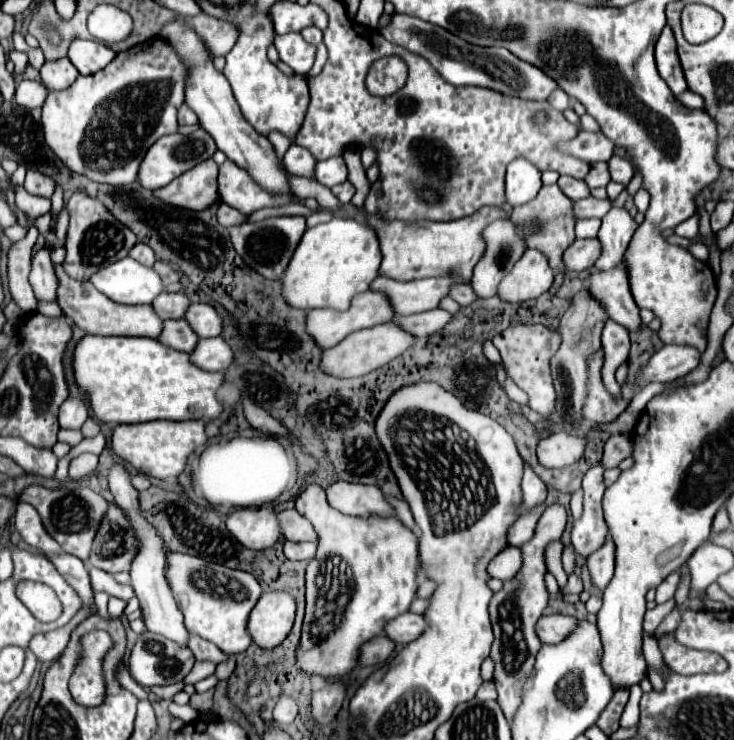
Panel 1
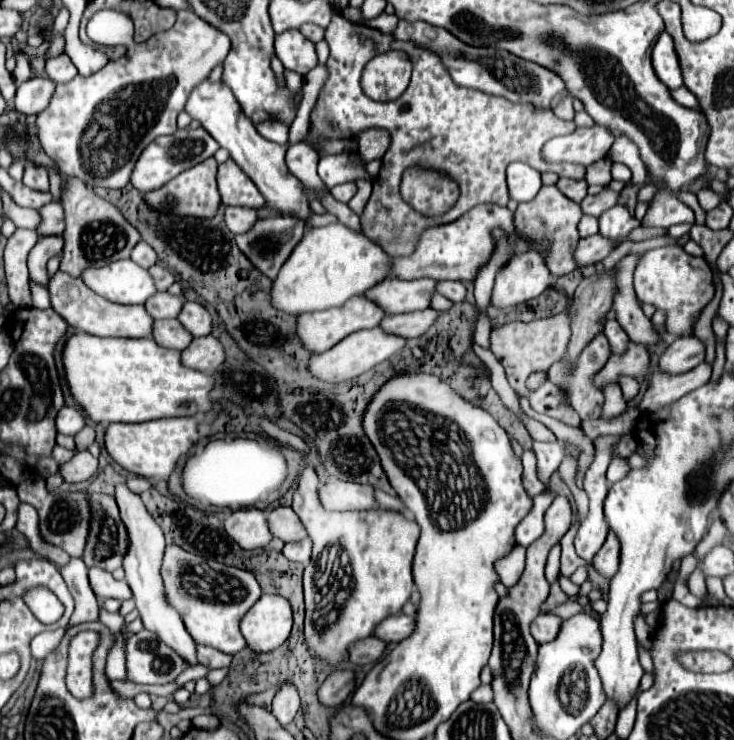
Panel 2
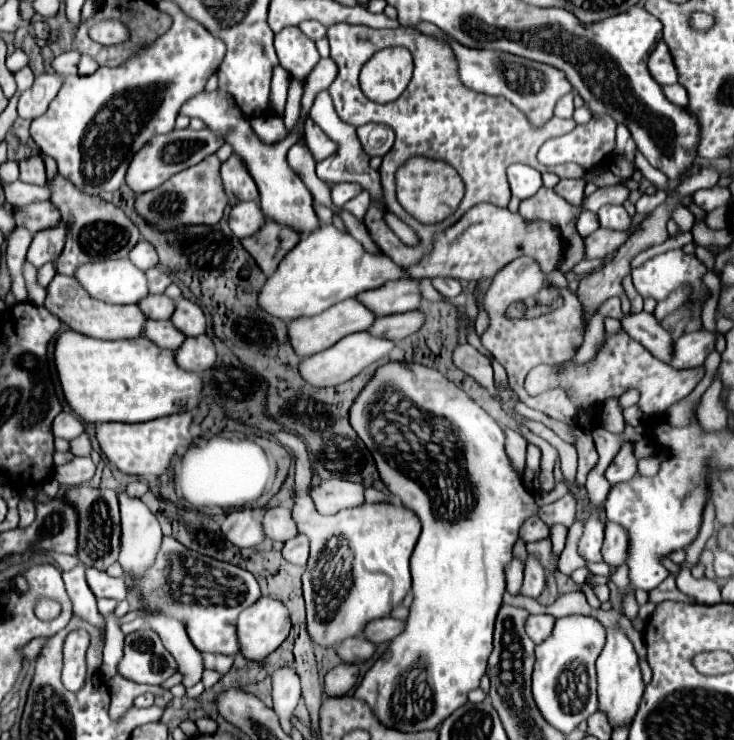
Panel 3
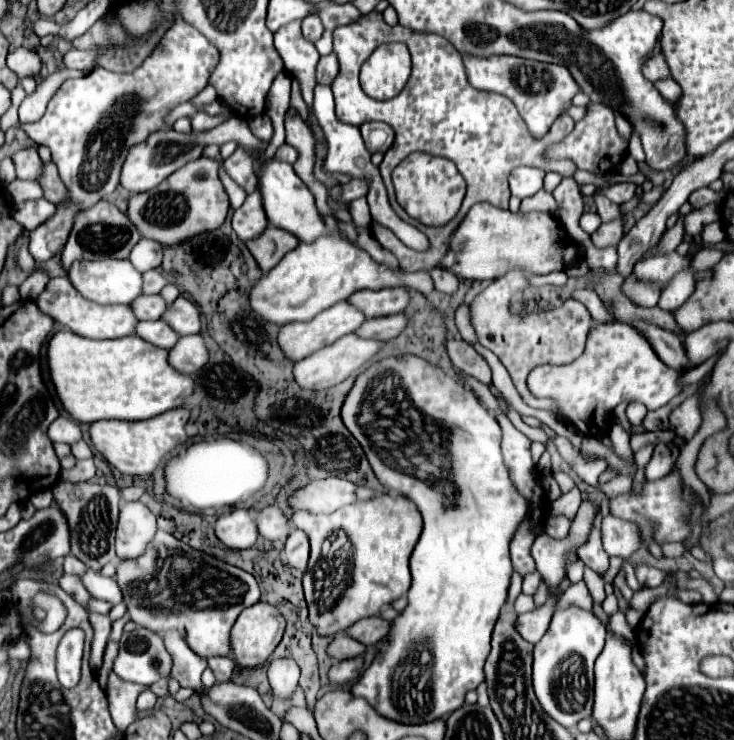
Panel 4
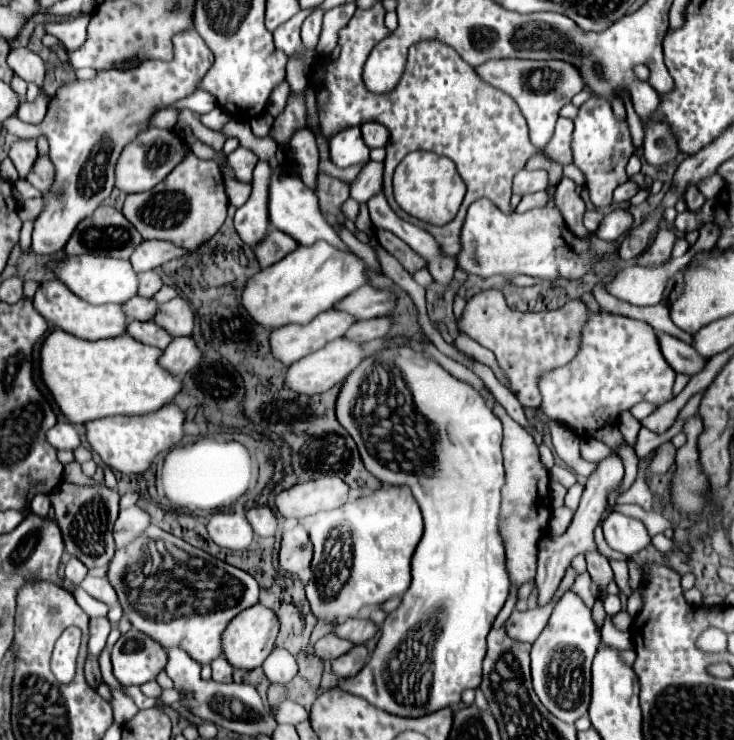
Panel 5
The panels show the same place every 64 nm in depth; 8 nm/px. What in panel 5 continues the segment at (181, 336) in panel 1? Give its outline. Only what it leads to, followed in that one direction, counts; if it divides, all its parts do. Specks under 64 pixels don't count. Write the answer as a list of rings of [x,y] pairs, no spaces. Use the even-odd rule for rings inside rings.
[[[128,322],[126,334],[132,336],[134,340],[140,340],[144,344],[156,346],[160,350],[164,350],[170,344],[170,340],[172,340],[172,336],[166,334],[166,330],[160,328],[154,322]]]

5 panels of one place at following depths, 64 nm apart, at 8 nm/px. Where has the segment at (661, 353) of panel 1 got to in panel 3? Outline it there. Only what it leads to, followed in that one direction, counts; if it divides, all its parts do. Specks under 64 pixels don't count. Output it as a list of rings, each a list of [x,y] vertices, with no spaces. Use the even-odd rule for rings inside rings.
[[[704,328],[684,334],[674,342],[674,358],[672,366],[676,370],[684,368],[698,368],[704,364],[706,356],[714,350],[716,346],[716,336],[718,332],[708,332]]]

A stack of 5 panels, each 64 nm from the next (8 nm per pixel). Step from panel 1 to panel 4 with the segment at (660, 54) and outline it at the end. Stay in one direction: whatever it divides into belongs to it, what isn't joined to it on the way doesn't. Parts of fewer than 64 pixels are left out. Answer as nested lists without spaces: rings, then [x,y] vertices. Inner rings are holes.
[[[654,56],[650,58],[644,66],[642,66],[642,74],[650,80],[650,82],[656,82],[658,78],[666,78],[670,74],[666,62],[664,62],[664,56]]]

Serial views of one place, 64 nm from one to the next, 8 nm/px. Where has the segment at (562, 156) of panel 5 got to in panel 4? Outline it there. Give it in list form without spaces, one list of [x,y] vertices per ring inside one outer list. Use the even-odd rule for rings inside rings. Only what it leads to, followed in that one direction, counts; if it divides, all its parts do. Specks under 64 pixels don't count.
[[[372,10],[366,14],[362,20],[352,22],[348,26],[340,26],[334,30],[334,52],[338,54],[340,62],[340,72],[332,82],[332,92],[334,92],[334,102],[336,102],[336,118],[346,124],[360,126],[364,122],[381,121],[392,126],[394,130],[394,142],[389,150],[385,152],[380,165],[380,175],[386,190],[388,190],[388,200],[394,212],[408,224],[416,226],[422,230],[428,240],[430,240],[430,250],[426,252],[412,252],[406,244],[402,244],[394,232],[390,232],[384,226],[378,226],[372,222],[372,234],[374,238],[390,250],[398,262],[400,268],[406,272],[418,272],[418,270],[430,270],[432,266],[438,264],[438,258],[446,254],[446,242],[450,242],[450,234],[458,228],[466,212],[470,210],[472,204],[476,202],[490,202],[502,210],[508,208],[510,200],[510,188],[508,188],[508,176],[512,168],[518,166],[536,166],[546,172],[558,172],[562,176],[572,176],[576,166],[572,160],[544,160],[544,150],[562,138],[570,134],[574,128],[574,120],[570,116],[560,116],[550,132],[542,138],[536,140],[526,128],[526,122],[522,122],[522,116],[518,114],[514,102],[502,94],[494,92],[484,92],[484,90],[474,90],[466,78],[466,68],[458,66],[458,50],[442,36],[438,34],[414,34],[412,30],[406,30],[402,26],[390,28],[382,20],[382,12]],[[386,42],[404,42],[410,48],[412,54],[412,76],[408,78],[404,90],[390,98],[390,100],[374,100],[370,98],[358,82],[358,72],[360,64],[368,60],[368,56]],[[412,152],[430,152],[434,156],[444,156],[452,160],[458,168],[458,172],[464,176],[468,184],[466,198],[462,202],[460,212],[456,214],[454,220],[450,220],[442,228],[428,228],[420,224],[418,220],[410,218],[402,206],[396,202],[394,188],[390,174],[392,170]]]

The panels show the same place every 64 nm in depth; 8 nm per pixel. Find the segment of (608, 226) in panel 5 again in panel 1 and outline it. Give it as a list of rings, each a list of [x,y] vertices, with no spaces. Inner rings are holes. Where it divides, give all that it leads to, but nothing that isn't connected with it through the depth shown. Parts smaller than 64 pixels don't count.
[[[588,238],[588,240],[576,240],[566,252],[564,252],[564,264],[568,272],[582,272],[598,260],[598,254],[602,252],[602,246],[598,238]]]

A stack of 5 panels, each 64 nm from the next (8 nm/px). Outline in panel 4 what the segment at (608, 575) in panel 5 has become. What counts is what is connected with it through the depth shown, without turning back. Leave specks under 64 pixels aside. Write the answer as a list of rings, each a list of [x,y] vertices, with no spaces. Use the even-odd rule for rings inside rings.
[[[594,528],[588,542],[578,550],[578,558],[592,568],[598,576],[604,576],[604,572],[608,570],[608,554],[602,550],[602,540],[600,540],[600,530]]]

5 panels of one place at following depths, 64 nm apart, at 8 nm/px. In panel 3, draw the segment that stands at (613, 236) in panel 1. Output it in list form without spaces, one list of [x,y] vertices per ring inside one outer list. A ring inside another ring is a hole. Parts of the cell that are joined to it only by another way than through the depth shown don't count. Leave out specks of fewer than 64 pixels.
[[[602,206],[598,210],[600,226],[610,230],[628,230],[630,228],[630,216],[626,214],[624,206]]]

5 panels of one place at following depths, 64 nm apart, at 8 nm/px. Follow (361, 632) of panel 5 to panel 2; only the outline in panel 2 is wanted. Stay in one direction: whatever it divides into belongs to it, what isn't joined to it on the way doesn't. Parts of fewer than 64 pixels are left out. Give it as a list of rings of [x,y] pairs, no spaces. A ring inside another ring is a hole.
[[[400,614],[400,616],[394,616],[394,618],[382,620],[376,626],[376,630],[374,630],[372,636],[382,638],[386,644],[396,644],[396,642],[404,640],[406,636],[410,636],[412,630],[414,630],[414,620],[410,616]]]

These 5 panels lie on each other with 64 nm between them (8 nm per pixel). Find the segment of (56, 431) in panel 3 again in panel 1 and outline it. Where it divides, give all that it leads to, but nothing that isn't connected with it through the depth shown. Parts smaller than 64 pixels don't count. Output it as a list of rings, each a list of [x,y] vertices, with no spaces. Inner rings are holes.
[[[82,396],[78,398],[68,398],[62,406],[60,406],[60,414],[58,414],[58,422],[60,428],[68,428],[68,430],[80,430],[82,424],[88,418],[88,406],[86,400]]]

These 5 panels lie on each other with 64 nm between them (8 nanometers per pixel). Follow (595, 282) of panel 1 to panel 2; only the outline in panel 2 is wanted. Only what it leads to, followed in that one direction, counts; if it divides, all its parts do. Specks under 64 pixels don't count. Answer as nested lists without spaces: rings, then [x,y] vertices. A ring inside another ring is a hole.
[[[628,254],[616,266],[616,282],[618,282],[618,294],[614,296],[616,320],[620,322],[620,326],[624,328],[624,332],[632,342],[656,346],[660,344],[660,334],[654,330],[652,320],[644,316],[632,288],[632,272],[638,264],[638,258],[640,254]]]

